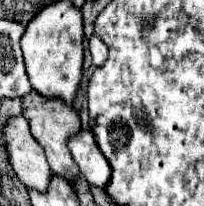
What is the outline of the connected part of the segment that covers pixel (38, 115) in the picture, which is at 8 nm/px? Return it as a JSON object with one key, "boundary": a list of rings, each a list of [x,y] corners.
{"boundary":[[[31,90],[29,94],[23,96],[23,116],[29,122],[33,138],[45,150],[47,162],[51,166],[51,172],[63,176],[65,180],[67,178],[75,180],[75,176],[79,174],[79,168],[73,162],[73,156],[71,156],[69,148],[67,148],[67,138],[73,136],[73,134],[77,134],[81,130],[81,122],[79,122],[79,114],[73,110],[73,106],[61,102],[61,98],[41,98],[41,94],[37,94],[35,90]]]}

